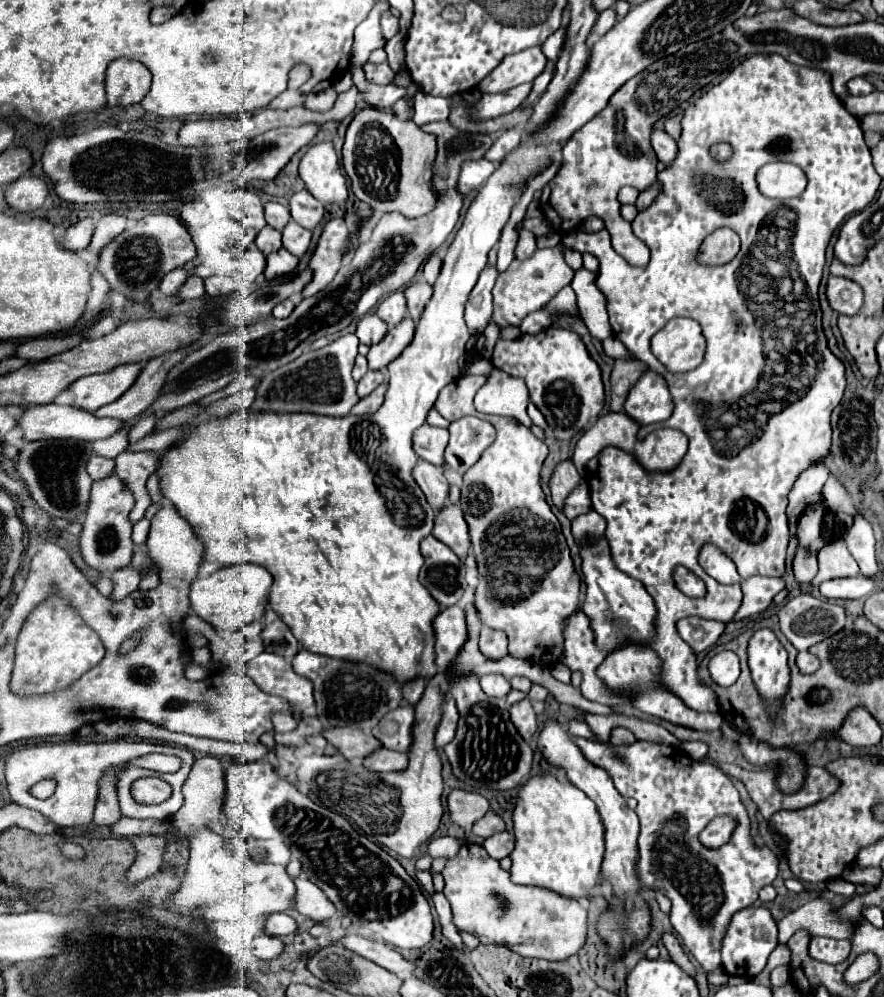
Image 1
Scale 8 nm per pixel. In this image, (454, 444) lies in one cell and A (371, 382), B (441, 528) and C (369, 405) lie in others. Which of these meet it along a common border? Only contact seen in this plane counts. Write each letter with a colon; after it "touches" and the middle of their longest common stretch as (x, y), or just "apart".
A: apart
B: apart
C: apart

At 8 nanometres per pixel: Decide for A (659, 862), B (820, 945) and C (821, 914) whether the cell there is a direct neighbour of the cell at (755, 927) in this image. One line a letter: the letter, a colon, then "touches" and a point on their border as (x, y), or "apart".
A: touches (726, 931)
B: apart
C: touches (777, 932)

